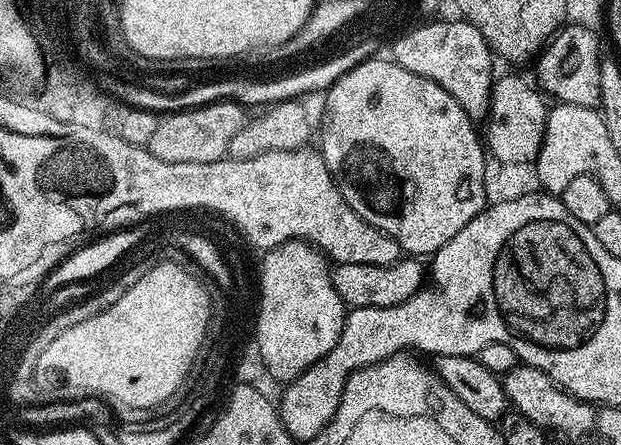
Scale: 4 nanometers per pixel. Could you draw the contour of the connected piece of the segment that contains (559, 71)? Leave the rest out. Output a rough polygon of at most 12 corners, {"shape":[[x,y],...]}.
{"shape":[[564,23],[534,61],[560,104],[598,109],[598,31]]}

